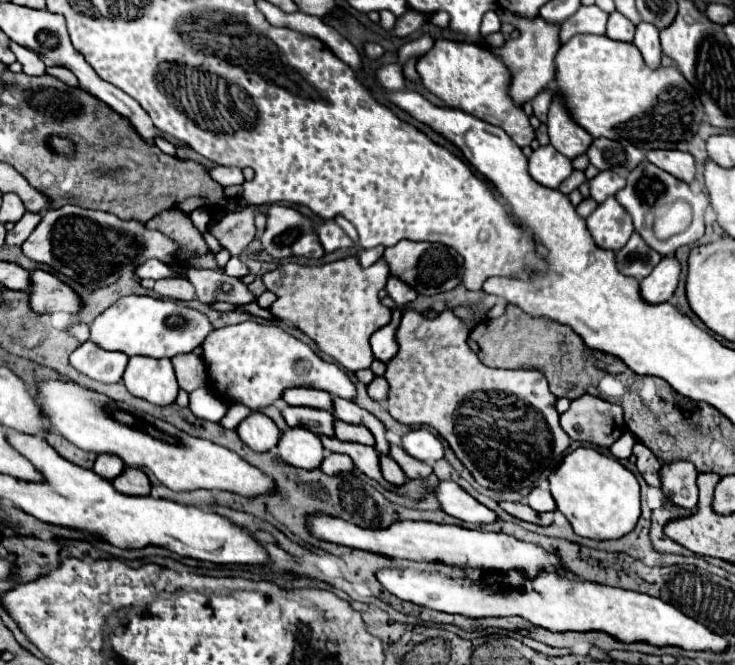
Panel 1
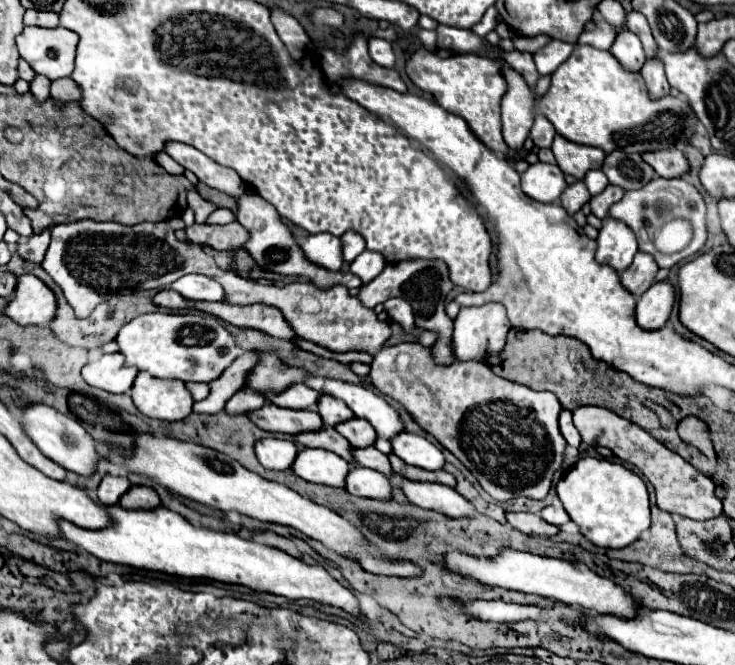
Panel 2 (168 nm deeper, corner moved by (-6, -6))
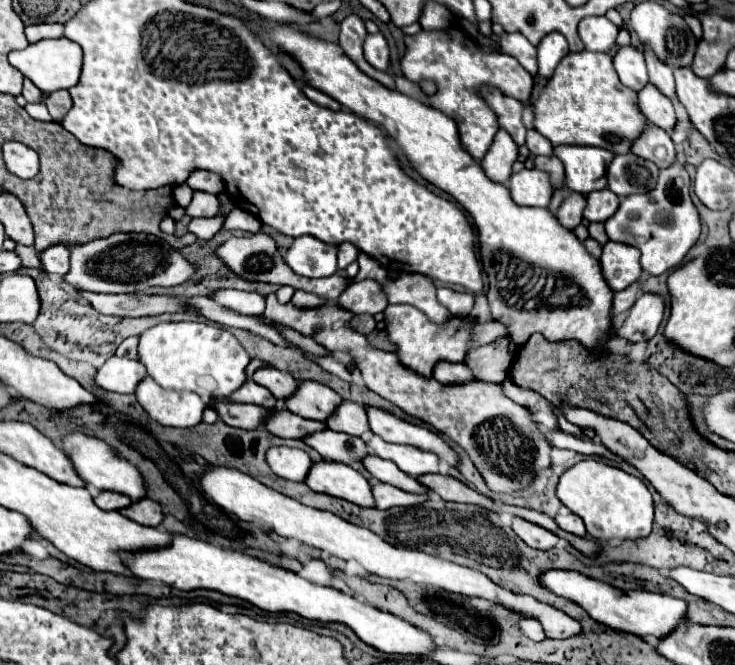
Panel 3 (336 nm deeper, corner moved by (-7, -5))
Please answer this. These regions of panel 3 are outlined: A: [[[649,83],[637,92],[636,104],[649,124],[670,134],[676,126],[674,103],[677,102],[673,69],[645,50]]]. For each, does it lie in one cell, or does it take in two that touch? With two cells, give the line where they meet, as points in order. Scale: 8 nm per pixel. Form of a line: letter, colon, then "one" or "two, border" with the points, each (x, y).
A: two, border (648, 83), (651, 83), (663, 93), (673, 104)

